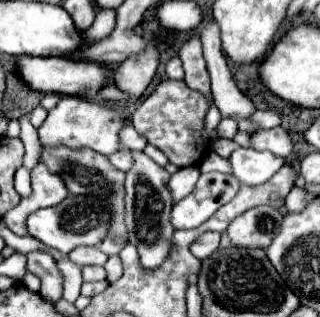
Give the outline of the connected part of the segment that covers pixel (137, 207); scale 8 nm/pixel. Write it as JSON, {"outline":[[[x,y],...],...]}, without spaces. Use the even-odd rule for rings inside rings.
{"outline":[[[132,150],[134,166],[126,172],[126,228],[128,228],[128,240],[138,248],[140,262],[146,268],[156,268],[162,264],[168,256],[168,250],[172,246],[172,234],[174,228],[170,224],[170,210],[172,210],[172,198],[168,190],[168,178],[170,174],[160,168],[152,158],[148,158],[144,152]]]}

